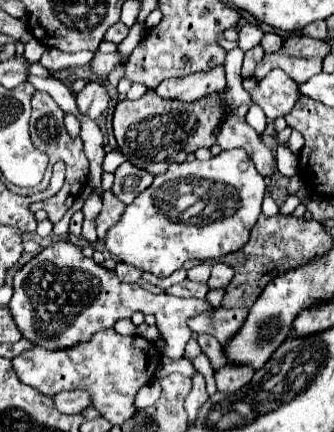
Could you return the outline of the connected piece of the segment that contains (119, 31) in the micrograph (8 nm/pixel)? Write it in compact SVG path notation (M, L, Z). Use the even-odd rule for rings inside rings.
M117 23L117 25L113 25L113 27L105 33L105 41L119 45L119 43L127 37L127 33L129 33L129 29L127 29L123 23Z

